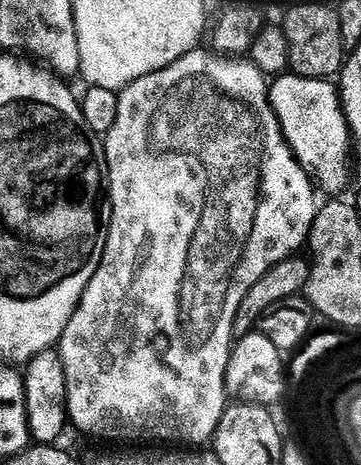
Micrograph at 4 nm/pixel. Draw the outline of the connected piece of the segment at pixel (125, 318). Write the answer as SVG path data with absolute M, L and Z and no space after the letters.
M197 47L191 49L182 59L170 63L157 73L146 75L134 83L127 85L120 93L120 102L118 103L118 119L114 127L106 134L102 141L102 157L106 162L106 189L116 197L144 197L144 258L140 258L140 237L136 234L136 229L128 225L125 229L120 229L116 221L107 222L106 236L104 237L104 254L94 275L94 279L89 285L84 286L84 294L80 296L78 307L66 327L66 331L60 336L58 352L64 370L66 371L66 387L68 388L68 420L71 428L77 429L80 433L85 433L88 437L93 437L96 441L169 441L172 447L204 447L212 440L216 433L218 423L222 419L224 410L230 404L230 396L227 391L226 373L227 363L231 357L234 338L234 319L238 315L238 304L229 303L223 305L218 311L218 317L214 321L214 327L210 327L210 333L206 339L180 339L182 335L182 315L178 315L178 309L192 305L192 275L182 275L182 273L192 273L192 245L200 229L200 219L202 219L202 201L204 199L262 199L260 203L260 217L256 229L250 229L246 233L244 245L250 247L246 251L244 264L238 263L238 271L232 271L232 283L230 283L230 295L238 290L254 287L258 283L260 273L246 273L240 271L245 267L257 265L257 270L267 271L279 261L286 257L299 254L301 250L296 245L276 245L270 237L270 223L288 223L288 211L284 207L274 207L270 209L270 197L266 193L266 177L309 177L308 172L303 169L296 161L296 156L292 154L291 147L286 143L284 132L280 130L280 124L276 118L276 112L272 110L272 104L268 101L268 90L270 81L265 74L261 73L251 60L237 59L232 55L217 55L207 48Z

